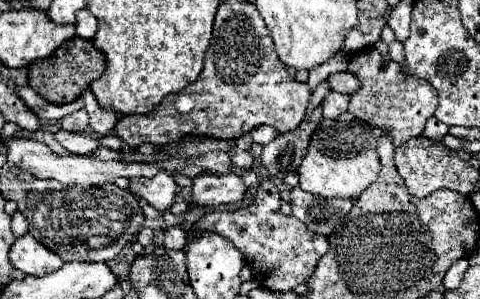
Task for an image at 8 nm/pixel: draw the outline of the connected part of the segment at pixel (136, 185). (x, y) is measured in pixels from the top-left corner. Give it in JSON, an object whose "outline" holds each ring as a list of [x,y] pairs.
{"outline":[[[153,176],[153,180],[131,180],[131,192],[145,198],[153,208],[165,212],[175,204],[177,184],[171,176]]]}

